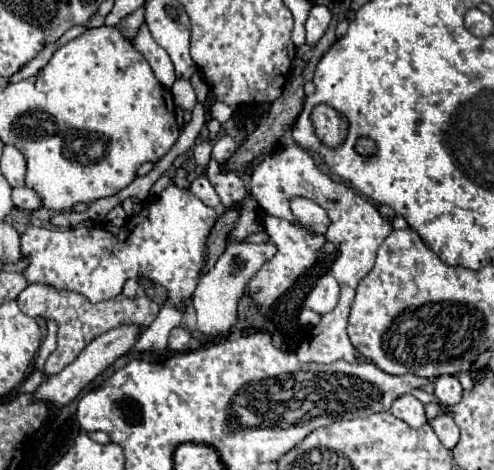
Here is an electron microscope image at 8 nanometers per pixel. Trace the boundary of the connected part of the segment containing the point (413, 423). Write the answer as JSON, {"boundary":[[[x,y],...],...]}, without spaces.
{"boundary":[[[410,394],[400,396],[390,406],[390,414],[404,420],[410,428],[420,428],[420,426],[424,426],[428,422],[426,414],[424,414],[424,404],[420,400],[416,400],[414,396],[410,396]]]}

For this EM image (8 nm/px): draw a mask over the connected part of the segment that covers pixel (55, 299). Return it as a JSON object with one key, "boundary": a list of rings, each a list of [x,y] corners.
{"boundary":[[[30,284],[16,298],[16,304],[20,304],[20,310],[28,316],[52,318],[58,324],[56,349],[44,364],[46,374],[58,374],[60,370],[64,370],[68,364],[72,364],[72,360],[76,360],[76,356],[86,348],[90,340],[108,332],[114,326],[138,324],[142,330],[146,330],[156,320],[160,310],[160,306],[152,302],[142,290],[138,292],[136,298],[128,298],[120,294],[116,298],[108,298],[98,304],[92,304],[88,298],[80,296],[78,292],[56,292],[56,288],[48,288],[48,284]]]}

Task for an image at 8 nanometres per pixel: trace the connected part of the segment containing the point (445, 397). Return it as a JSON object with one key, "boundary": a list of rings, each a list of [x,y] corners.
{"boundary":[[[438,376],[434,380],[434,396],[446,404],[452,406],[462,398],[462,386],[456,376]]]}

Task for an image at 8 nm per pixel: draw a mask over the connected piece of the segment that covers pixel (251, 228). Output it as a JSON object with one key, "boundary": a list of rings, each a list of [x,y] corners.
{"boundary":[[[244,202],[242,204],[242,214],[240,214],[240,220],[238,224],[234,226],[234,230],[230,232],[228,240],[236,240],[236,242],[242,242],[246,240],[250,234],[256,234],[256,232],[264,232],[264,224],[262,224],[262,218],[260,218],[260,206],[256,202]]]}

